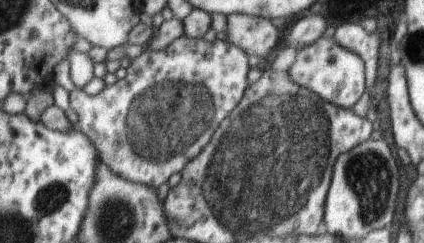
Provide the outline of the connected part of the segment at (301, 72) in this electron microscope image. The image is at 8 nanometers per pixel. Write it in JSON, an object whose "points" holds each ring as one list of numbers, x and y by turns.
{"points":[[322,37,312,45,296,51,296,59,287,71,292,81,317,93,321,98,338,107,352,107,366,91,364,79,368,79,365,60,354,50,344,49,333,37]]}

